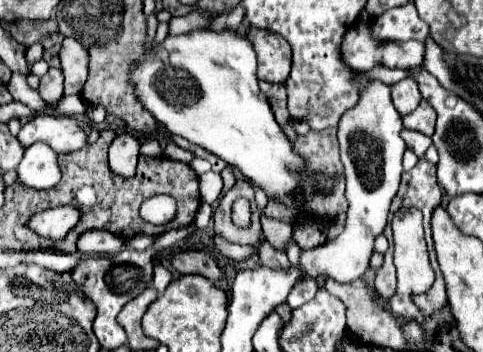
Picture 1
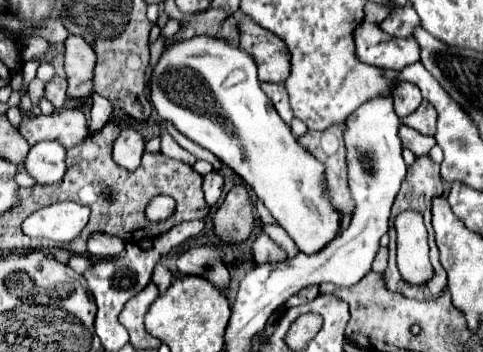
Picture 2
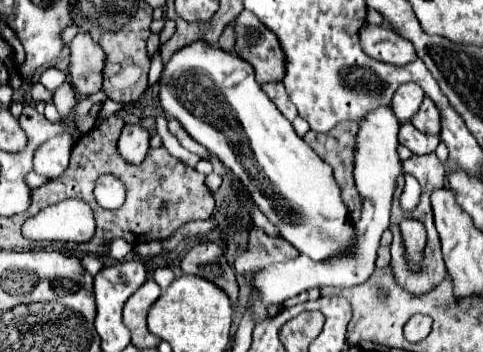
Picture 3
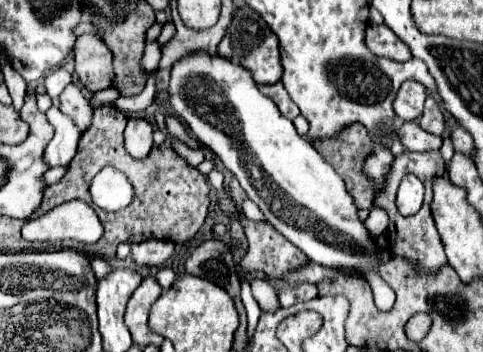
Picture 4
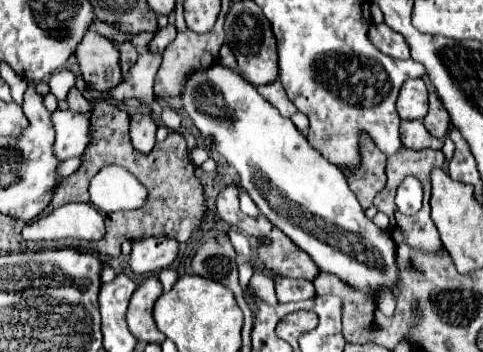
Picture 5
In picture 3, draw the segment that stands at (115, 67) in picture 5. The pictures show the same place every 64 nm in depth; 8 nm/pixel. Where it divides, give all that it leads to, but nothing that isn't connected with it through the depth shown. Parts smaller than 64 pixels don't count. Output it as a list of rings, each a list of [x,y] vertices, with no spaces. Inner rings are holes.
[[[80,32],[70,44],[70,76],[72,86],[80,96],[90,96],[102,90],[104,50],[86,34]]]

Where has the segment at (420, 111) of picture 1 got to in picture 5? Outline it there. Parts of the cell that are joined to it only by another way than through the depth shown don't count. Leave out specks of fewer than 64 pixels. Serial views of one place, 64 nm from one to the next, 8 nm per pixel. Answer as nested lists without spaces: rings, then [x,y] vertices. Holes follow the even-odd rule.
[[[430,92],[430,110],[424,118],[424,126],[436,138],[446,138],[450,130],[450,116],[434,92]]]

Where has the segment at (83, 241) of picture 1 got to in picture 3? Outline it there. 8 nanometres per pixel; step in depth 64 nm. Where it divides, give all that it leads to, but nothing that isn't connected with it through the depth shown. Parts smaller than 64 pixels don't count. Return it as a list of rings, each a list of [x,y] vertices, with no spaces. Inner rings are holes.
[[[118,238],[118,240],[114,240],[114,242],[110,244],[110,252],[108,252],[108,256],[110,256],[112,260],[122,260],[130,250],[132,250],[132,246],[130,246],[126,240]]]

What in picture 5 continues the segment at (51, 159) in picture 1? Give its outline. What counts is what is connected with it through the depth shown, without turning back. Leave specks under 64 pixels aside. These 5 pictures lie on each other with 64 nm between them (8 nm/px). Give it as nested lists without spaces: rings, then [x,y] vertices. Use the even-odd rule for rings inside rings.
[[[56,110],[52,114],[52,120],[56,126],[54,152],[60,160],[80,156],[84,148],[92,142],[92,110],[90,112]]]

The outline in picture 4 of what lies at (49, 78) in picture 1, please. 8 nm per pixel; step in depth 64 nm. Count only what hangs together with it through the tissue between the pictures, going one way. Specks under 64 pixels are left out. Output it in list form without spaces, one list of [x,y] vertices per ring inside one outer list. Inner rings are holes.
[[[70,84],[62,94],[60,94],[60,110],[64,114],[68,114],[76,126],[80,130],[88,130],[88,124],[92,120],[92,106],[90,102],[84,98],[84,94],[80,92],[80,88],[76,84]]]

